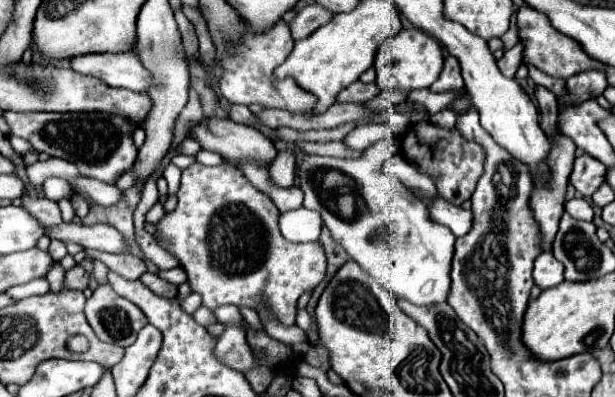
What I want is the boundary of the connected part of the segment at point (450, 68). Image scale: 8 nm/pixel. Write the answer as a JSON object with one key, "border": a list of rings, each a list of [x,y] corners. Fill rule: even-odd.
{"border":[[[446,57],[446,61],[444,61],[444,73],[430,87],[430,91],[442,93],[442,91],[458,91],[458,89],[464,89],[464,79],[460,75],[460,63],[458,63],[456,57]]]}

